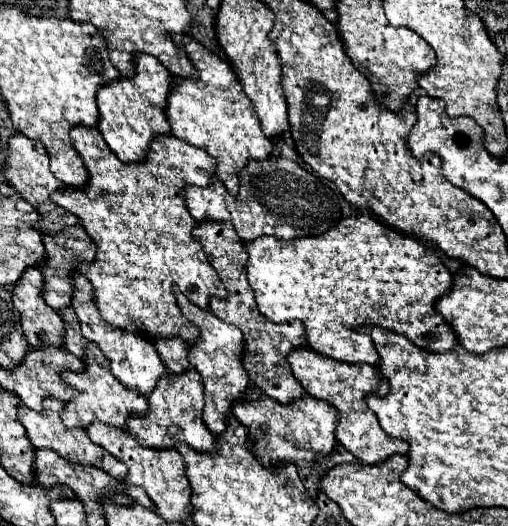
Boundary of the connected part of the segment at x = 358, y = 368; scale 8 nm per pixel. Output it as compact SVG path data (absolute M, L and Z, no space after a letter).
M300 348L300 350L290 352L288 362L292 366L294 378L304 386L308 396L314 396L314 398L324 400L324 402L332 404L334 408L338 408L340 422L338 422L338 428L336 428L336 438L362 464L376 466L376 464L388 460L392 454L406 454L408 452L408 444L404 440L396 440L396 438L388 436L382 430L376 414L372 414L372 410L366 404L368 394L382 396L382 394L388 392L386 378L380 376L374 366L338 362L338 360L322 356L314 350L310 350L310 348Z

